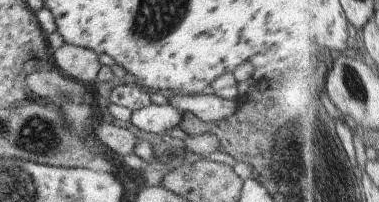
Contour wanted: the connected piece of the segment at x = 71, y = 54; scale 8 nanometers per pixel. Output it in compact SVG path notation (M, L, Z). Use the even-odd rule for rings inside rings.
M70 43L50 51L54 67L82 83L93 83L101 71L99 54Z

